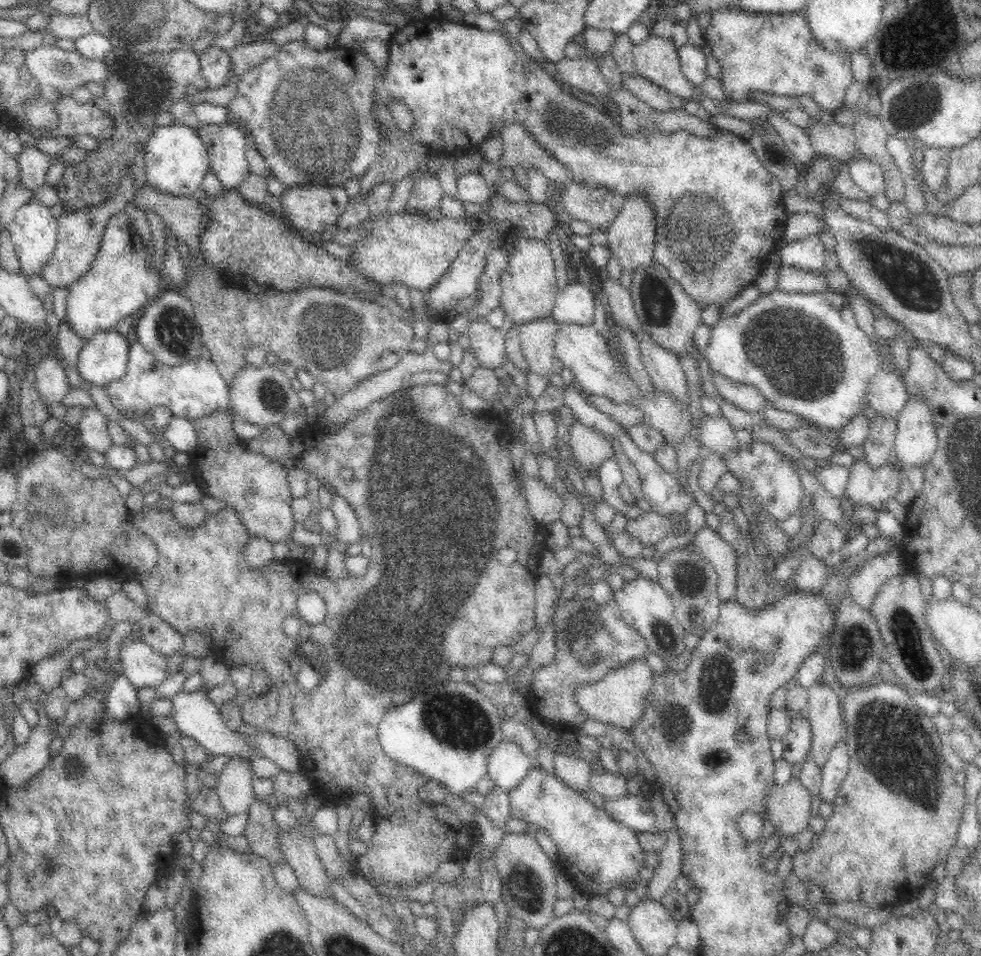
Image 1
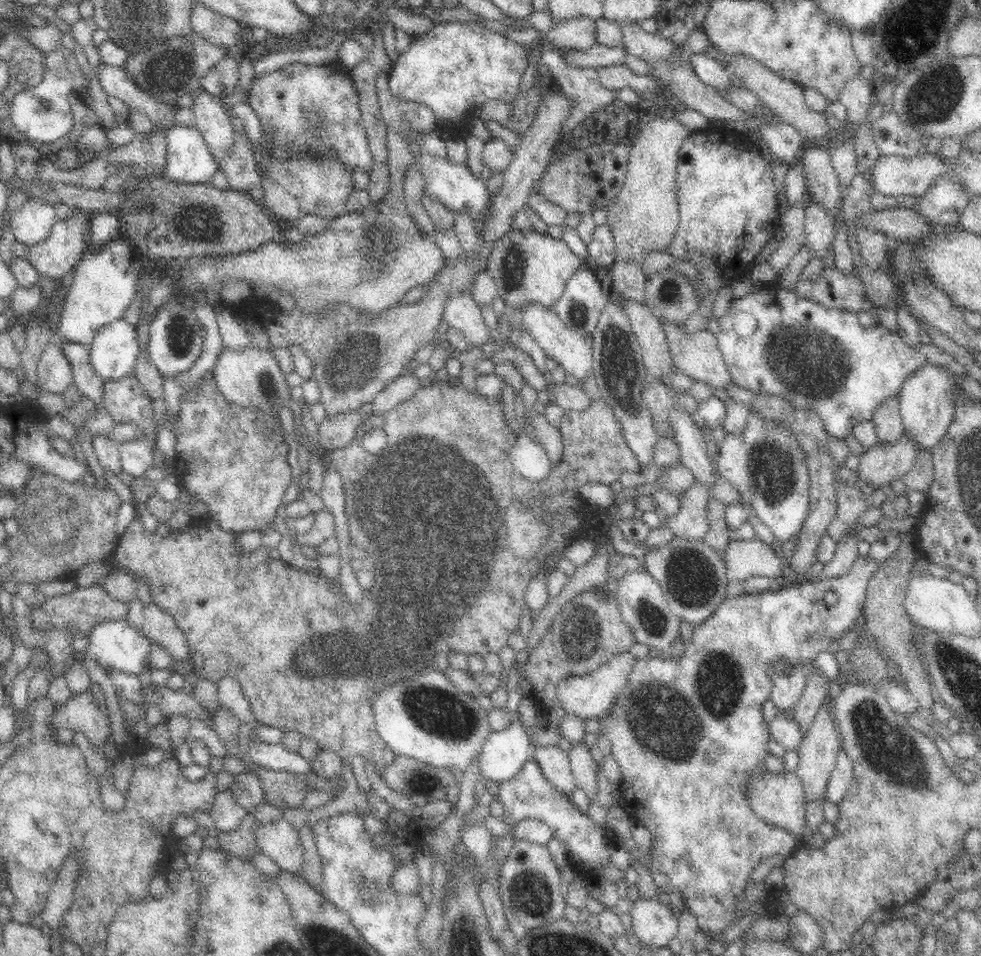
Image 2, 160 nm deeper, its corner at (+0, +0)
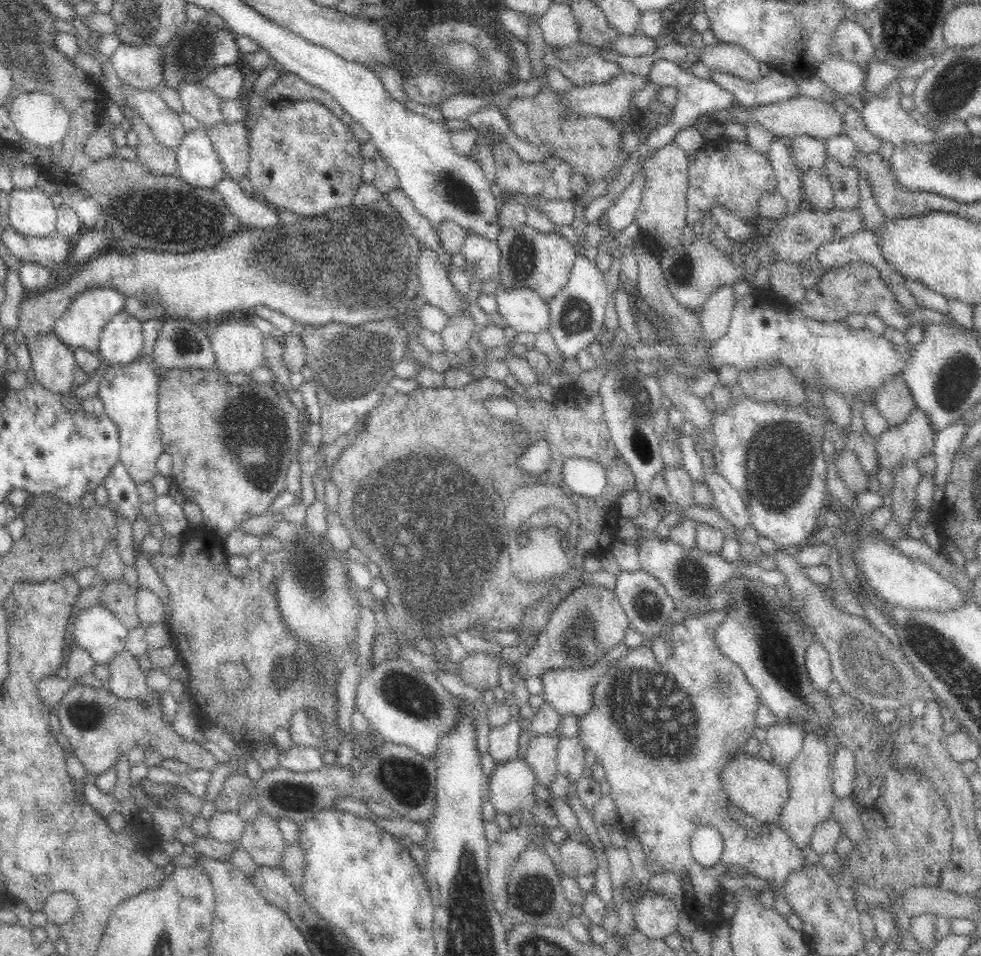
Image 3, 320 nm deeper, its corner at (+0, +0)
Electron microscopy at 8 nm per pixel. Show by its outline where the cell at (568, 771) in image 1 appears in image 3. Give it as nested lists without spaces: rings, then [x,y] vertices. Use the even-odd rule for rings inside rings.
[[[544,734],[524,740],[520,758],[533,770],[536,780],[544,787],[550,787],[557,772],[557,748],[559,737]]]

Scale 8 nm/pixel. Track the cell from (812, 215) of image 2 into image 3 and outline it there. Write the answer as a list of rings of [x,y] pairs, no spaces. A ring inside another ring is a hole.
[[[810,168],[801,172],[802,201],[806,208],[828,212],[834,209],[833,188],[824,170]]]

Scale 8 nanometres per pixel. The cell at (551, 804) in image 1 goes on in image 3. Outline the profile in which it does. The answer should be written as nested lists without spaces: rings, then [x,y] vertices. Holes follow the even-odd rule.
[[[520,757],[513,761],[498,765],[491,772],[486,781],[487,796],[490,803],[497,813],[512,814],[514,810],[522,810],[528,815],[534,806],[536,806],[536,799],[534,799],[534,786],[537,780],[533,770]]]

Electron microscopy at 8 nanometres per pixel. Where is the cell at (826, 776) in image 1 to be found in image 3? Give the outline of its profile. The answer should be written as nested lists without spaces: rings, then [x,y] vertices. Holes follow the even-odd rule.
[[[836,743],[834,746],[834,762],[831,766],[831,787],[834,796],[844,798],[853,794],[856,780],[856,764],[854,753],[843,744]]]

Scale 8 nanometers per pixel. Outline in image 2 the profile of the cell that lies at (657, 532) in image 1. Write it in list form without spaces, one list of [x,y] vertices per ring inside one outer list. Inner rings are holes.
[[[698,482],[680,498],[680,512],[662,523],[670,528],[676,538],[688,542],[704,542],[710,530],[707,514],[709,493]]]

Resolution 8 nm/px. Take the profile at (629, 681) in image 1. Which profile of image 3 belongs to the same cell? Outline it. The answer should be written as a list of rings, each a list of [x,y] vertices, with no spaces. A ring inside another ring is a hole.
[[[623,641],[607,651],[606,654],[590,668],[548,668],[544,674],[540,674],[539,676],[541,680],[540,683],[543,686],[541,695],[543,696],[544,702],[550,703],[550,706],[556,709],[561,717],[566,715],[582,716],[582,714],[588,712],[588,708],[590,708],[592,688],[594,688],[596,680],[602,676],[602,672],[606,672],[606,668],[608,668],[614,660],[624,658],[628,650],[629,647],[626,646]]]

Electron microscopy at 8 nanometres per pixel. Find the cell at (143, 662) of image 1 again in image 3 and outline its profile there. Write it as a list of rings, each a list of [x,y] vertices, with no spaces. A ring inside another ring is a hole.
[[[100,604],[76,615],[71,629],[72,643],[87,650],[95,664],[108,664],[110,656],[124,650],[128,636],[116,614]]]

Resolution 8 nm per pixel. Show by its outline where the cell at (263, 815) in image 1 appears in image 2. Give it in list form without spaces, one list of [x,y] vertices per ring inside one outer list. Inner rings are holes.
[[[248,813],[234,830],[226,834],[215,832],[218,843],[216,850],[241,859],[248,859],[252,854],[258,853],[254,830],[259,823],[257,813]]]

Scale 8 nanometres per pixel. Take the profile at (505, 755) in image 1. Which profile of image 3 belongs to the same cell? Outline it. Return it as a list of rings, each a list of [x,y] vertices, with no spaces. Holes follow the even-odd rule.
[[[510,720],[501,727],[491,727],[489,752],[497,765],[513,761],[519,757],[524,744],[524,734],[518,720]]]

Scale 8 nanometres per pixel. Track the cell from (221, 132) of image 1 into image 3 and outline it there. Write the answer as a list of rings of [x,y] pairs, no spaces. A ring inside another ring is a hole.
[[[182,80],[176,86],[183,111],[191,114],[201,127],[216,127],[223,122],[220,114],[220,98],[204,82]]]

